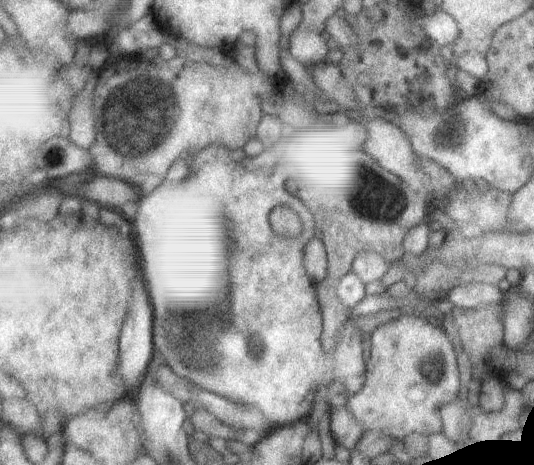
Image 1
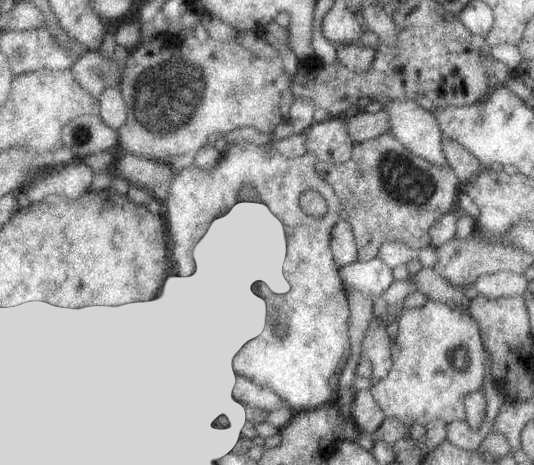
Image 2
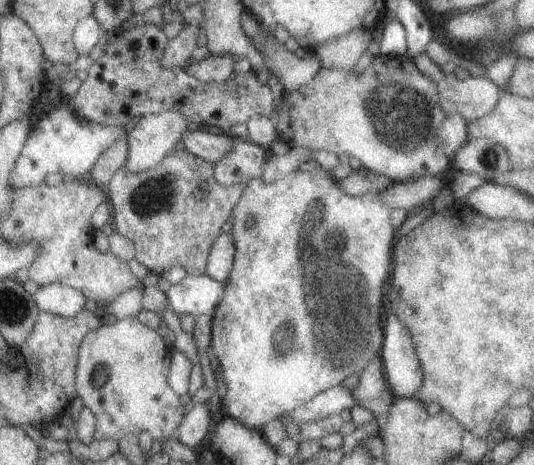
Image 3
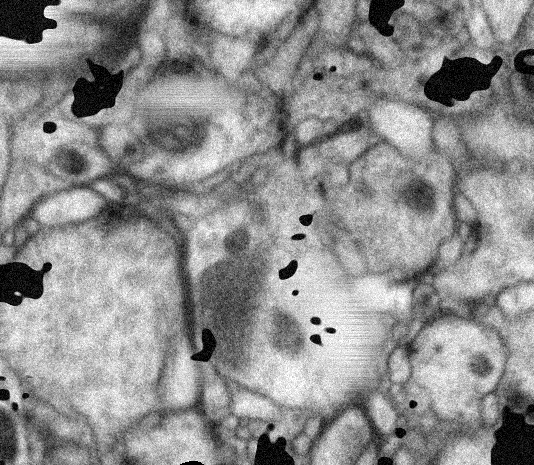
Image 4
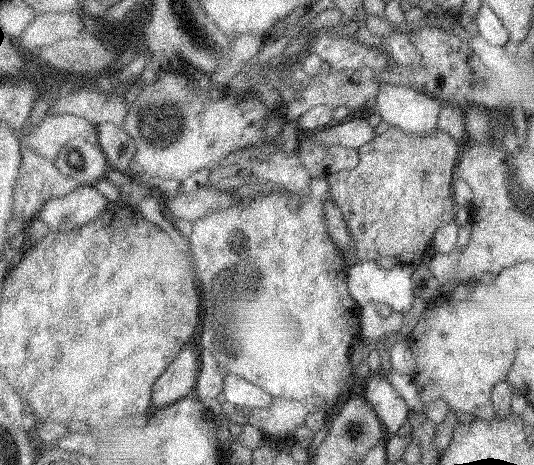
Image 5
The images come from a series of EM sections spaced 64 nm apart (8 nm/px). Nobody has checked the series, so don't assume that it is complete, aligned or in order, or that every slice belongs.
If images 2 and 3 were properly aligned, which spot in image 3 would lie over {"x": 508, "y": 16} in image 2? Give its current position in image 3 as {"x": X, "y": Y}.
{"x": 58, "y": 29}

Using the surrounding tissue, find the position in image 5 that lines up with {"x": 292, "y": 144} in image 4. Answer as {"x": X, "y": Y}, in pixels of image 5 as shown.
{"x": 294, "y": 132}

